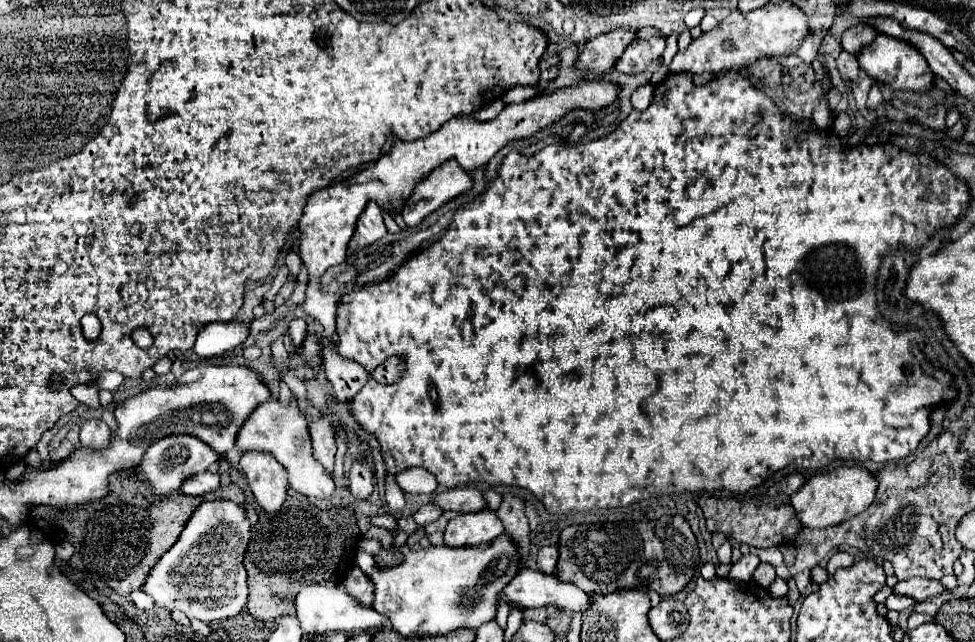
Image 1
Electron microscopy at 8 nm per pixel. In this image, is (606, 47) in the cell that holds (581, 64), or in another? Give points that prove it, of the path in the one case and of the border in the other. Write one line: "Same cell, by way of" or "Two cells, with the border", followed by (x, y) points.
Same cell, by way of (595, 66)

